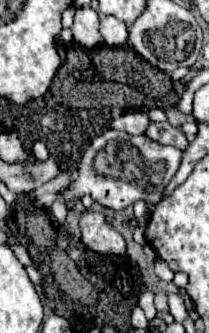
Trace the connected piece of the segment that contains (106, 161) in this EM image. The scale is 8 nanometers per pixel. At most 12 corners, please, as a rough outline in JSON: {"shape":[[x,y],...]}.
{"shape":[[110,128],[60,194],[110,210],[158,202],[182,152]]}

